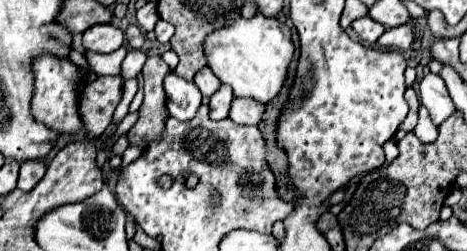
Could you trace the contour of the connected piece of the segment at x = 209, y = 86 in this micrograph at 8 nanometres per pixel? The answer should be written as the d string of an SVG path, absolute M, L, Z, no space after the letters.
M204 67L200 69L196 75L194 75L194 83L198 85L198 89L202 91L204 97L212 97L218 89L220 89L220 79L210 71L210 67Z

